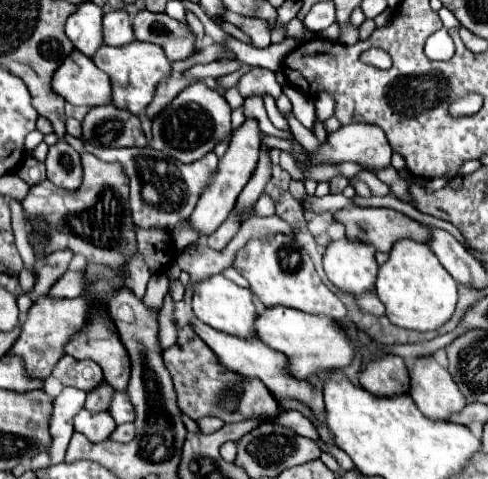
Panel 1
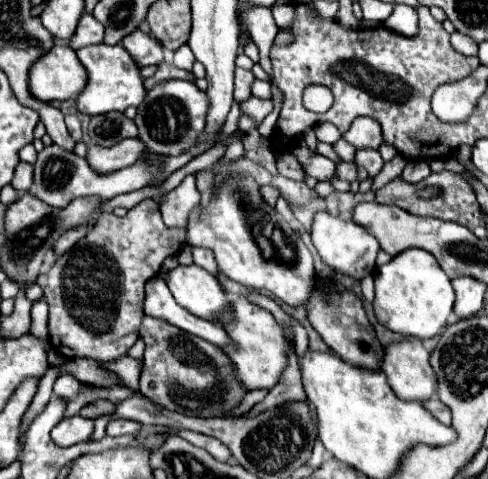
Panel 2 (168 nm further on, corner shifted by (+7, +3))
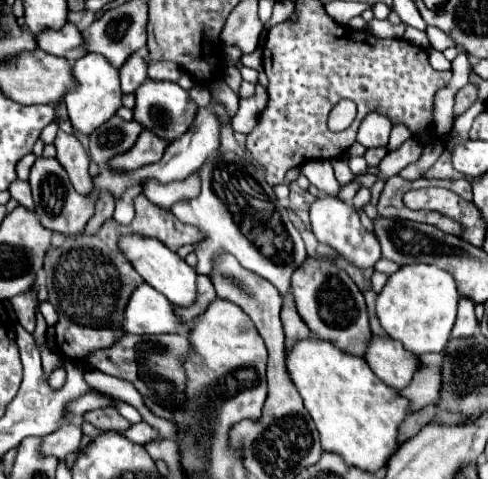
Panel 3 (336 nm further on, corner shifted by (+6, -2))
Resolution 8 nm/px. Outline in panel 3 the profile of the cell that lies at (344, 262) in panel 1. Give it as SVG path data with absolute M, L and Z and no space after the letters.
M319 197L311 205L311 229L319 243L335 249L347 263L359 269L373 269L373 265L381 259L381 245L377 237L361 225L357 211L337 197Z

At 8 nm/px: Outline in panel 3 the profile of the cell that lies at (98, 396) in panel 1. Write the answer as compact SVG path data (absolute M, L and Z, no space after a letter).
M101 407L101 409L89 411L89 413L83 415L83 421L91 423L97 429L103 429L103 431L125 431L131 425L113 407Z

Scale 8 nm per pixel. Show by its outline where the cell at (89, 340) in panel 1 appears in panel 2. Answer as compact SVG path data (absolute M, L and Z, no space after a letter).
M142 200L138 206L128 210L124 218L102 212L96 226L74 244L66 254L62 254L48 274L38 278L38 284L44 290L44 298L50 306L50 342L52 348L64 358L92 358L96 362L110 362L126 356L126 352L138 340L138 328L142 322L142 300L144 286L154 278L162 262L180 252L186 244L184 228L168 228L162 222L160 208L154 200Z

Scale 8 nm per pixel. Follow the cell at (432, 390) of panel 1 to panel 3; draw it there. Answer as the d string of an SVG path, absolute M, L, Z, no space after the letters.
M381 337L371 339L371 345L365 353L365 361L373 369L373 373L395 391L403 391L421 367L419 357L407 351L401 341Z

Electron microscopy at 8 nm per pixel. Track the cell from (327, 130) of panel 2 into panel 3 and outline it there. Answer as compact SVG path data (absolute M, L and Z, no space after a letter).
M343 99L335 105L328 115L328 127L333 132L339 132L348 128L357 114L357 108L353 101Z

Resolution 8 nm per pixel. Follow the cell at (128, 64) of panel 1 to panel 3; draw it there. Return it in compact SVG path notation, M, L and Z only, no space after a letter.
M87 53L75 61L73 73L79 81L79 87L65 95L67 113L73 123L73 129L77 129L81 133L91 133L93 129L97 129L99 125L109 121L117 113L117 109L123 105L121 103L123 91L121 91L121 83L119 83L119 69L113 67L105 57L101 57L97 53Z

